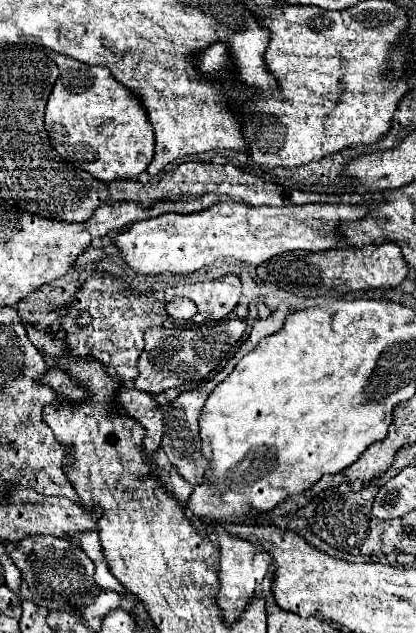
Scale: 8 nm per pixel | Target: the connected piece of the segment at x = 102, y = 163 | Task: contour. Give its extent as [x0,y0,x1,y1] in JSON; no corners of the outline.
[46,55,154,183]

